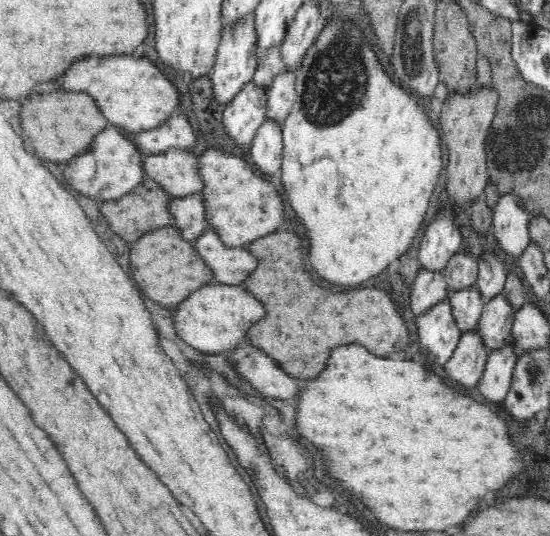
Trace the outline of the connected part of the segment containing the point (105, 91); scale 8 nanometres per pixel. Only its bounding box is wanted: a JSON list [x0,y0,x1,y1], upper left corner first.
[60,56,180,133]

